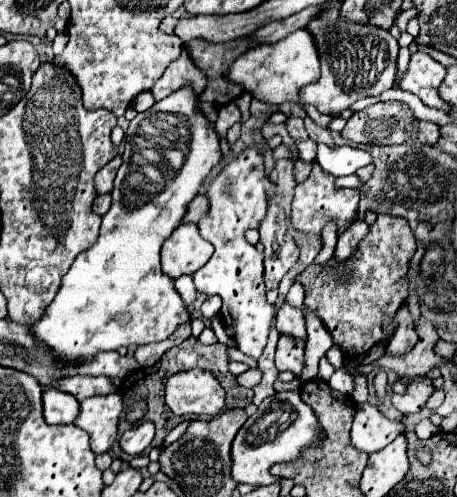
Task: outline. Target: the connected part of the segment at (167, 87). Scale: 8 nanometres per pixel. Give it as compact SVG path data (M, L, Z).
M183 50L179 60L175 60L165 74L161 76L161 80L157 80L157 84L151 88L151 94L155 96L155 102L163 100L165 96L173 94L175 90L179 90L181 86L193 86L193 92L199 96L201 90L205 88L205 74L201 74L201 70L197 70L197 66L191 62L189 54Z

